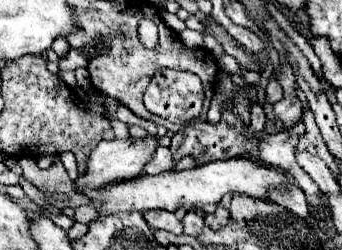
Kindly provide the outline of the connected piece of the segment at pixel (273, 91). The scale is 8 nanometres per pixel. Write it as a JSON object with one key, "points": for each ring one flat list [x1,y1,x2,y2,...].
{"points":[[271,78,271,82,269,82,265,92,267,92,267,104,275,104,275,102,279,102,283,98,283,88,275,78]]}

